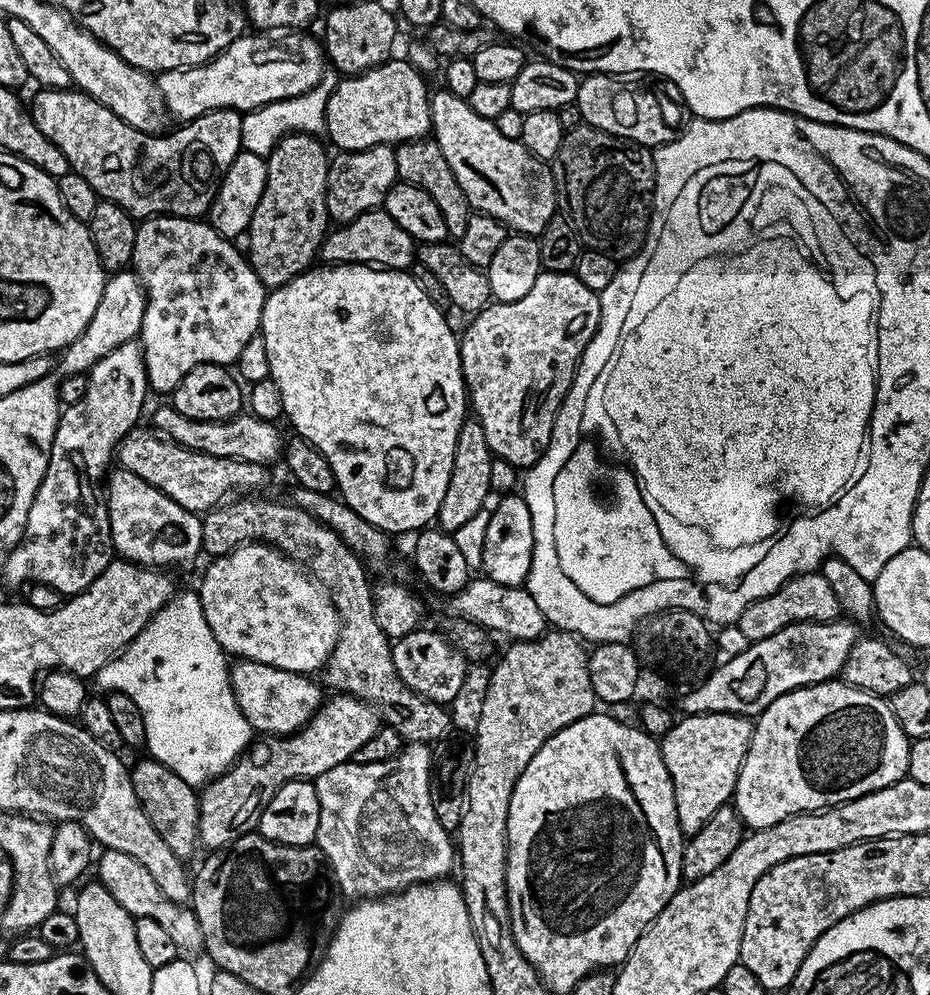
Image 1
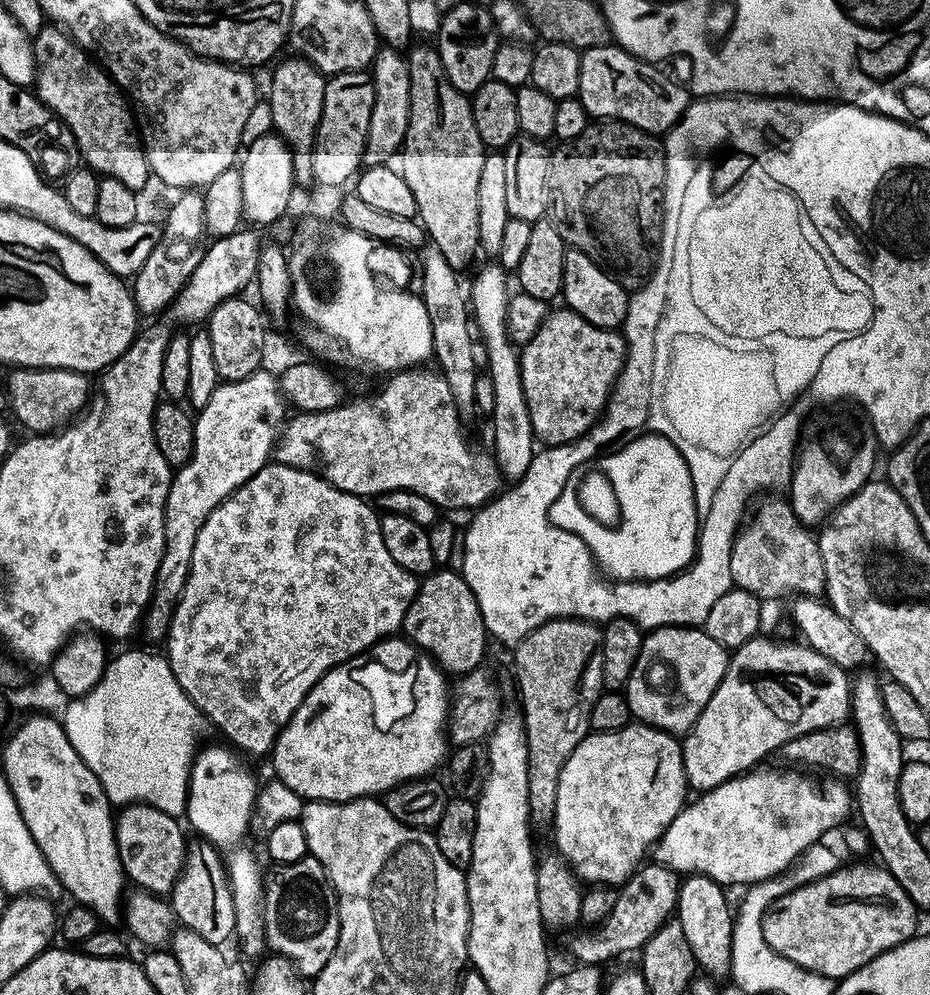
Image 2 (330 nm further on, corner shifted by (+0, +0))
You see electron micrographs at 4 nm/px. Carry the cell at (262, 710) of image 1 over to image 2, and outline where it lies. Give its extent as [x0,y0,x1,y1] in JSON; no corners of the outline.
[270,638,450,802]

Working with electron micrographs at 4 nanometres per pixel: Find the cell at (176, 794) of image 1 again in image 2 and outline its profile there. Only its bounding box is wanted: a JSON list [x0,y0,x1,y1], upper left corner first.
[170,838,236,946]

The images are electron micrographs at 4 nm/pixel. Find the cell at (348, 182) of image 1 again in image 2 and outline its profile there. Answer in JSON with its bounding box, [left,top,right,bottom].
[364,47,410,166]

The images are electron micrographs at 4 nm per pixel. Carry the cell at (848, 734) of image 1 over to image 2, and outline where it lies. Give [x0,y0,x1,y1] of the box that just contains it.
[655,767,854,886]

